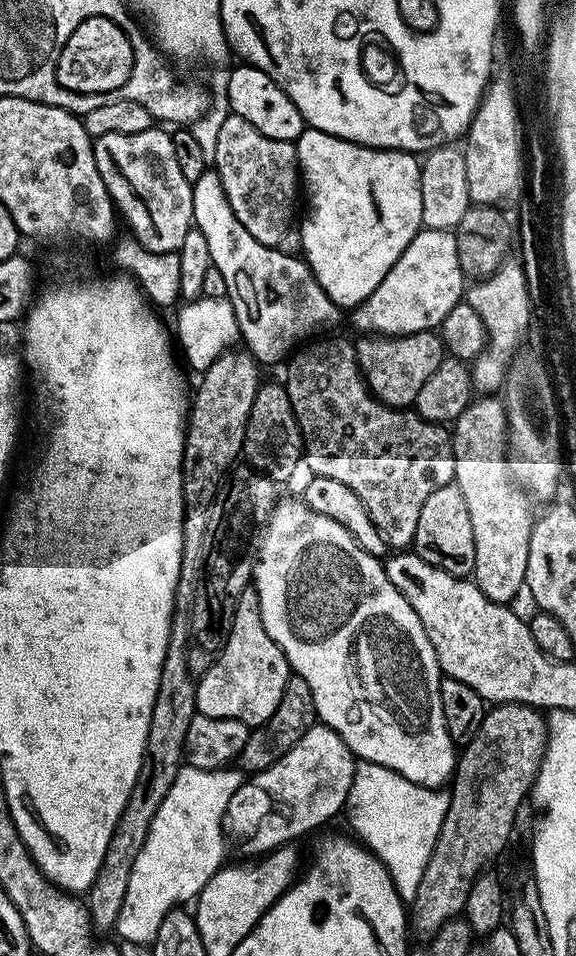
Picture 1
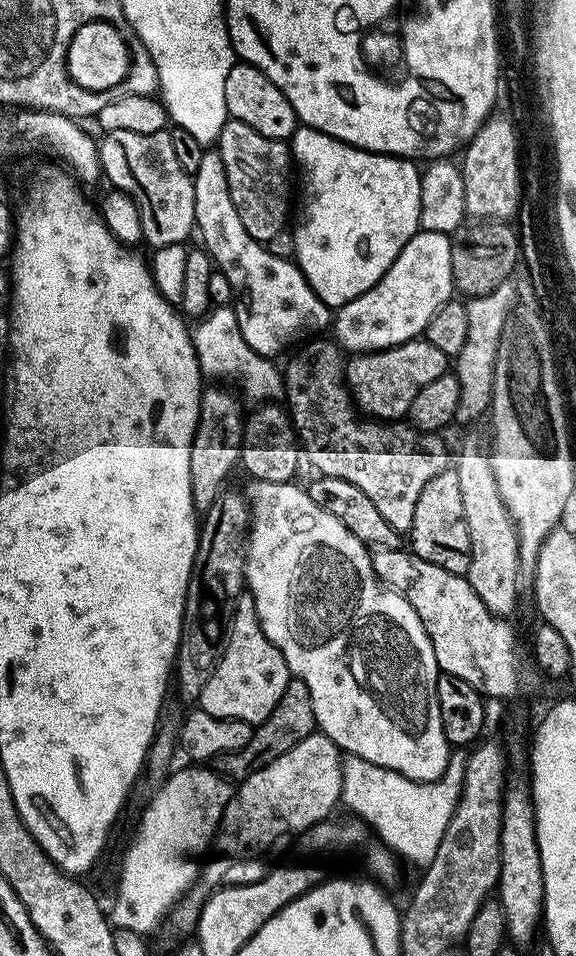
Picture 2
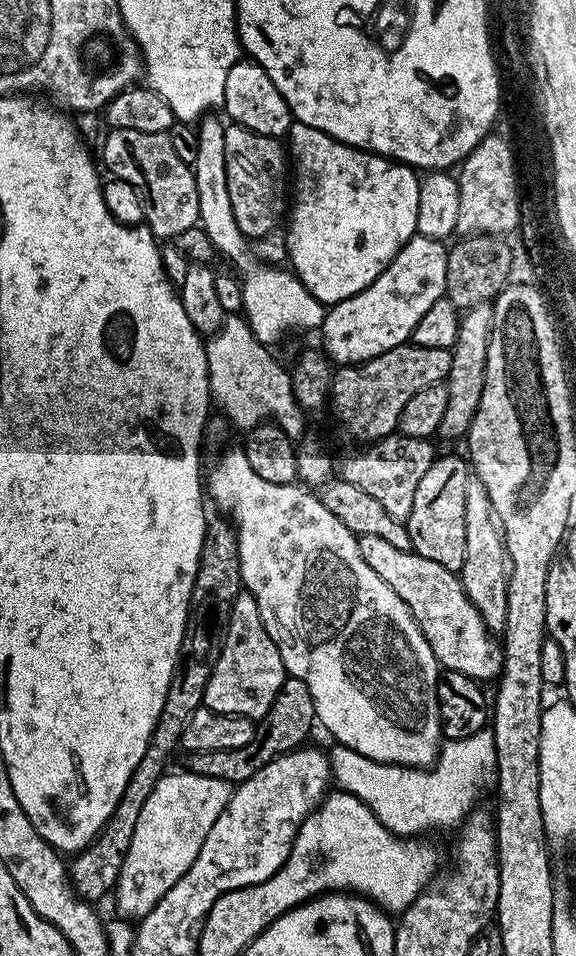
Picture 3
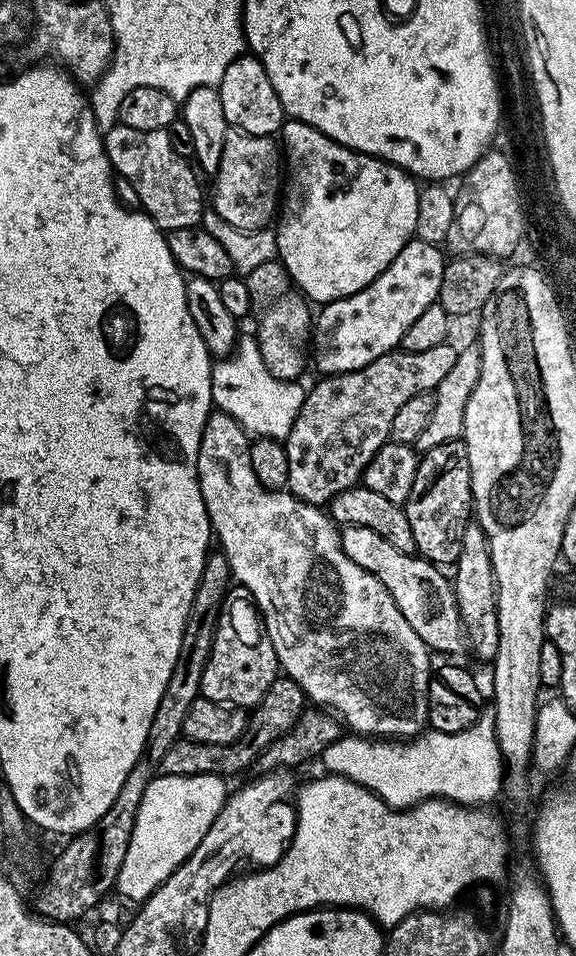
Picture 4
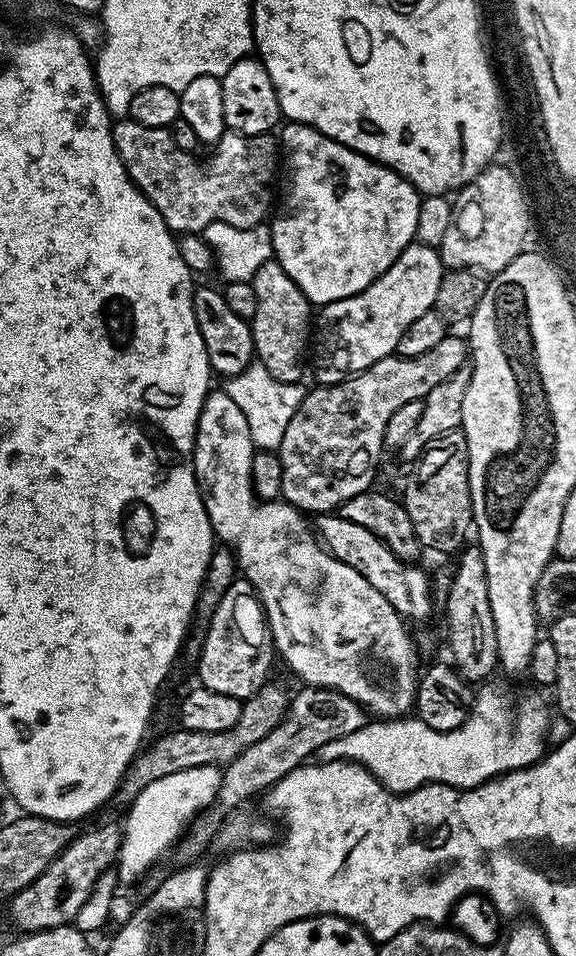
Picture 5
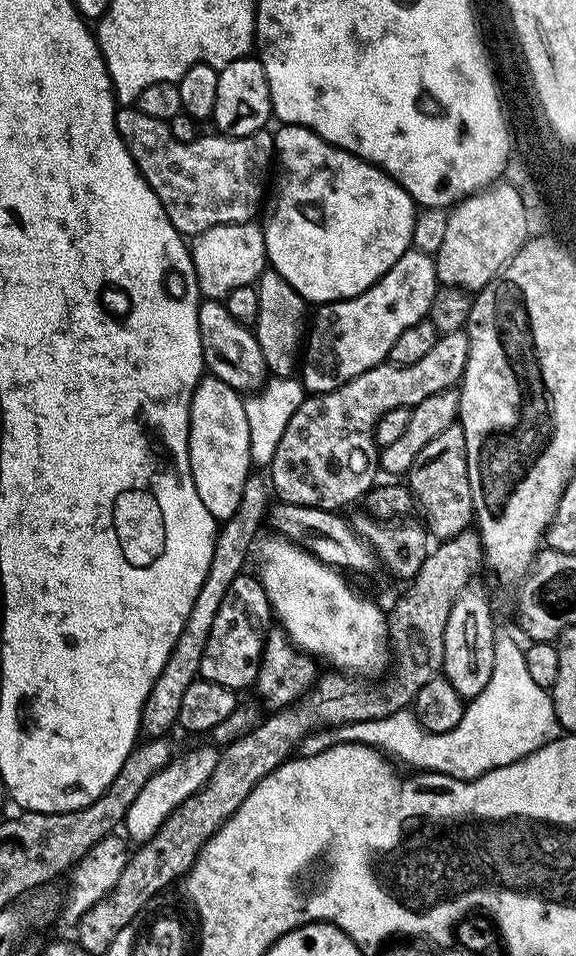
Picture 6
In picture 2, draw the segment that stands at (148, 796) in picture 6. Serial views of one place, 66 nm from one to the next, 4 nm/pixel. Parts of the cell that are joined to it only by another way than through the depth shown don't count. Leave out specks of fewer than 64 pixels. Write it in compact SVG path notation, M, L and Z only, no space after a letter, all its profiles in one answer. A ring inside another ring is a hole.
M188 766L192 768L184 768L179 772L179 770L173 771L169 775L168 779L164 781L164 785L156 791L155 796L148 801L146 807L143 809L144 814L140 818L140 825L136 828L136 841L128 848L128 854L124 858L124 865L120 868L120 885L116 888L116 901L112 904L112 912L110 908L110 920L116 928L121 928L122 930L132 930L139 932L141 934L149 934L155 930L159 924L163 925L165 923L166 917L169 912L172 911L173 906L175 906L177 900L192 887L193 884L197 883L198 877L202 871L201 865L198 863L196 865L196 859L203 854L208 848L208 843L212 840L212 835L216 832L216 827L222 824L224 820L224 811L226 806L232 801L232 794L234 791L233 785L229 783L227 779L219 771L213 770L211 772L211 767L208 766Z

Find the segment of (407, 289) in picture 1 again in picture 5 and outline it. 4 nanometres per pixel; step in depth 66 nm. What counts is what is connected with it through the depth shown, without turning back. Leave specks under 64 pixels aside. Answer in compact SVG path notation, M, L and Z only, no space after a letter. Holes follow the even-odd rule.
M413 242L402 250L390 270L366 286L366 290L323 305L310 333L310 372L316 375L315 383L337 384L393 355L406 326L435 309L438 286L445 271L439 251L433 245Z

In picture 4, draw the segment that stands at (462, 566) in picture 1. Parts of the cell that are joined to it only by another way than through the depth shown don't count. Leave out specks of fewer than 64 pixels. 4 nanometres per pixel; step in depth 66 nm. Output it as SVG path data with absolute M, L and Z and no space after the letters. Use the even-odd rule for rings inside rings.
M463 439L442 442L434 450L420 456L420 465L414 474L414 486L410 486L410 498L402 506L406 519L410 522L410 531L414 534L416 552L437 566L455 565L460 553L460 539L474 516L472 506L472 483L470 482L470 458L466 454Z

